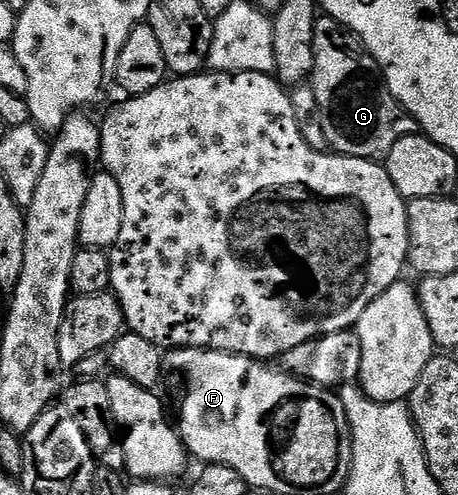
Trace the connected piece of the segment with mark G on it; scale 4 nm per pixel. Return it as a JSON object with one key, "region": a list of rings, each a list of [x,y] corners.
{"region":[[[319,16],[312,48],[312,85],[316,104],[320,104],[320,124],[324,124],[324,136],[328,136],[331,151],[347,158],[384,160],[396,140],[404,140],[404,136],[415,133],[414,118],[394,99],[378,62],[368,53],[361,38],[347,26],[341,26],[329,16]]]}

